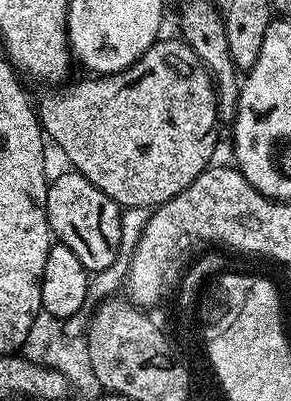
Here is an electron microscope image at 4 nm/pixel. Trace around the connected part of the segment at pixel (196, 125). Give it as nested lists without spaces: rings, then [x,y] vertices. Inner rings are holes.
[[[158,39],[154,41],[153,46],[134,65],[127,67],[121,73],[97,75],[89,80],[93,81],[77,81],[74,85],[46,84],[49,86],[38,97],[35,97],[37,120],[41,123],[44,136],[50,142],[53,140],[65,152],[66,159],[73,164],[70,166],[76,172],[82,173],[95,187],[99,187],[99,191],[103,191],[103,195],[107,195],[112,201],[116,201],[118,206],[124,207],[126,210],[152,210],[154,207],[163,204],[164,201],[169,201],[175,195],[182,193],[202,171],[210,168],[212,161],[209,160],[213,157],[213,144],[216,143],[217,137],[209,132],[216,125],[219,125],[217,96],[213,87],[213,78],[206,73],[205,66],[202,65],[201,60],[196,57],[192,49],[185,44],[184,40],[164,41],[164,39]]]

